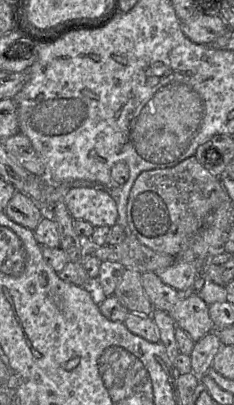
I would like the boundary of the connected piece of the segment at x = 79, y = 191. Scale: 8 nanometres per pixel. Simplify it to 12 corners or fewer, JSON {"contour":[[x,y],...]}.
{"contour":[[71,187],[64,202],[75,220],[93,227],[117,223],[105,190]]}

